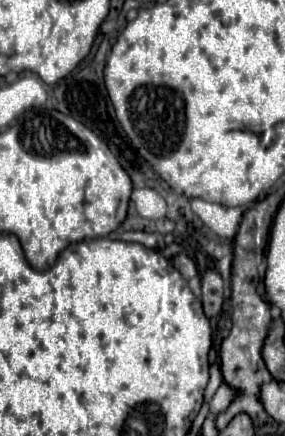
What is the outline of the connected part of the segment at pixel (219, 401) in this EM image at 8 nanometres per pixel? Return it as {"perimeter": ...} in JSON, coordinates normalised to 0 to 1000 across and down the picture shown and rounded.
{"perimeter":[[[793,876],[772,881],[772,890],[758,894],[758,904],[751,904],[744,922],[737,922],[737,940],[744,940],[744,950],[772,950],[772,945],[786,945],[786,940],[807,931],[807,922],[814,922],[835,904],[842,904],[842,899],[835,899],[828,890],[800,885]]]}

